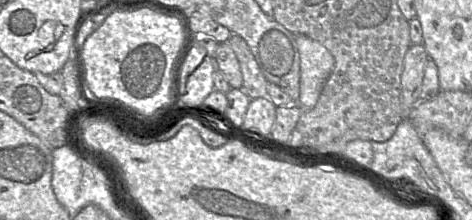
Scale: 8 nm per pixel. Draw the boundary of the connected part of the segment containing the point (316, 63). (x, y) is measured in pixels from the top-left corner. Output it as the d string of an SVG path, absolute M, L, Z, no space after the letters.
M294 34L300 58L299 107L312 109L334 67L334 57L319 42Z

